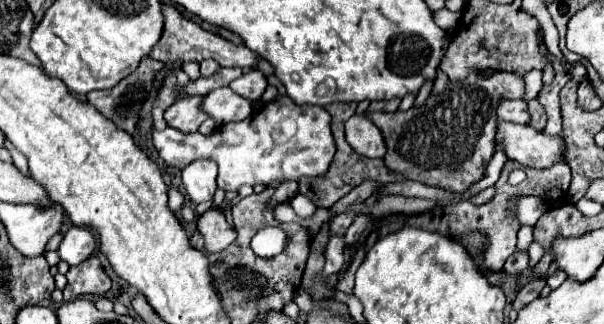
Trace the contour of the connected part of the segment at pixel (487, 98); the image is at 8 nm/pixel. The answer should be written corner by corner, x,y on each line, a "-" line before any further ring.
473,70
467,78
449,82
445,92
429,96
423,106
413,106
405,112
397,110
393,114
389,112
365,112
369,120
383,132
387,142
387,156
385,166
391,172
397,172
405,176
407,180
417,180
421,184
439,186
443,190
451,192
465,192
471,184
479,182
485,174
485,168
495,152
495,132
489,132
487,128
497,124
497,104
499,100
513,100
523,98
525,92
525,80
513,72
493,72
489,76
481,76
481,70

